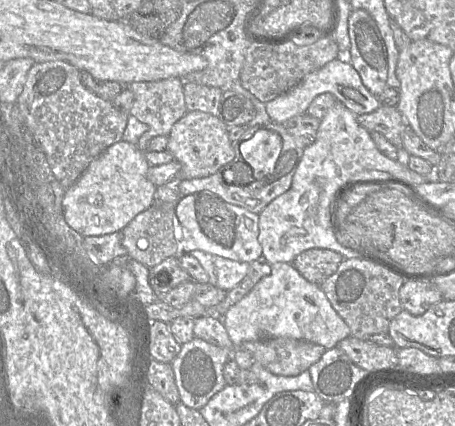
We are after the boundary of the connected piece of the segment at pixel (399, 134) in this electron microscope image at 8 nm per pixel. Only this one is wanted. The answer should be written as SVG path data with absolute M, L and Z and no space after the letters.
M381 105L374 112L358 115L357 121L369 132L383 134L397 149L403 148L403 133L407 124L397 107Z

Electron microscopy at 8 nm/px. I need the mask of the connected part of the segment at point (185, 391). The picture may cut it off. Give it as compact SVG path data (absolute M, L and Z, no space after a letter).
M197 337L183 344L180 353L171 363L180 401L192 409L200 410L203 408L216 393L227 385L223 376L223 369L226 362L231 358L232 352Z

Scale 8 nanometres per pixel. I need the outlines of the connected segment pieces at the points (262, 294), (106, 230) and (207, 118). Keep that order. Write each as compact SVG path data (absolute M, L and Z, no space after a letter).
M292 263L272 264L270 275L263 277L222 317L235 349L248 341L288 337L332 349L350 336L350 328L332 307L320 285L307 281Z
M121 140L109 146L89 164L79 179L66 189L62 207L67 224L83 237L103 236L122 231L139 213L147 210L154 202L157 187L147 178L149 167L145 152L137 145Z
M200 111L186 112L171 128L167 151L181 164L179 179L204 178L215 174L235 157L228 127L217 116Z

